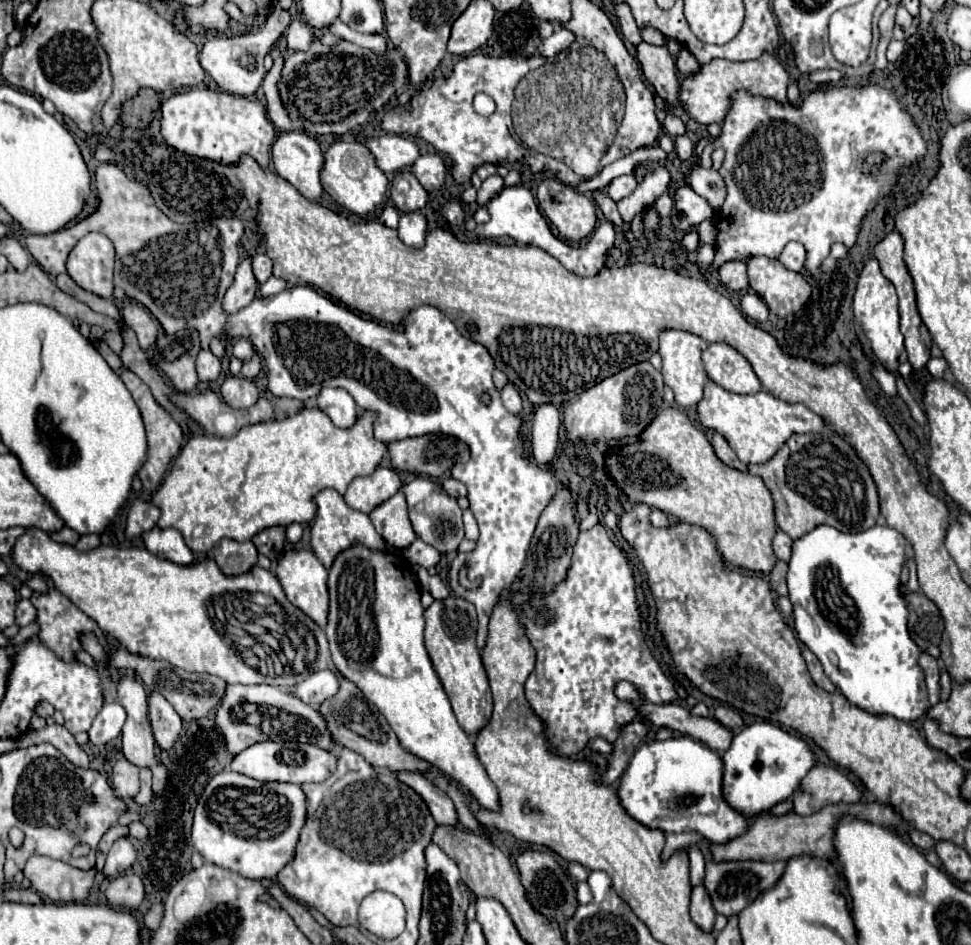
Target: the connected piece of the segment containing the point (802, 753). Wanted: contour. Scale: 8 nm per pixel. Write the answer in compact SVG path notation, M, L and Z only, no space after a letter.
M758 721L732 737L730 747L720 755L724 763L722 795L726 803L742 815L758 815L792 797L802 777L816 765L808 745L770 721Z

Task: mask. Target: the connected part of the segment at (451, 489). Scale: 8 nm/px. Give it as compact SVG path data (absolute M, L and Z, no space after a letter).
M452 477L442 483L442 489L446 489L446 493L450 493L452 497L466 497L466 487Z

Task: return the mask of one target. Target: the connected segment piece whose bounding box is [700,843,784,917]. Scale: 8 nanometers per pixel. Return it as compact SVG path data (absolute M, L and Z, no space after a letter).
M702 843L700 845L706 853L706 875L704 875L704 887L712 899L714 911L724 915L724 917L732 917L738 915L746 905L750 905L760 893L764 893L766 889L770 889L782 875L784 871L784 861L776 861L776 863L762 863L762 861L730 861L730 863L714 863L710 859L710 851L708 845Z

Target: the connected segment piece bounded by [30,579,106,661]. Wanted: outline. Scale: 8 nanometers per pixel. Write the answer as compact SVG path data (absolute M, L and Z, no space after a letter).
M46 579L46 581L48 581L48 585L50 585L50 593L46 593L46 595L34 593L32 599L30 599L30 601L34 603L34 607L38 609L38 623L40 623L40 635L38 635L38 639L40 639L46 647L50 647L58 657L62 657L64 661L74 661L74 659L76 659L74 653L80 649L78 635L80 635L82 631L94 631L96 637L98 637L98 641L100 641L102 645L106 645L104 633L98 629L98 625L96 625L90 617L86 617L78 607L74 607L68 599L64 599L64 595L58 593L58 591L52 587L50 579Z

